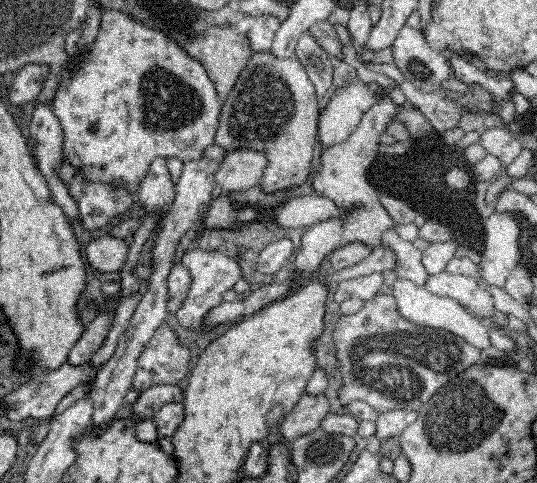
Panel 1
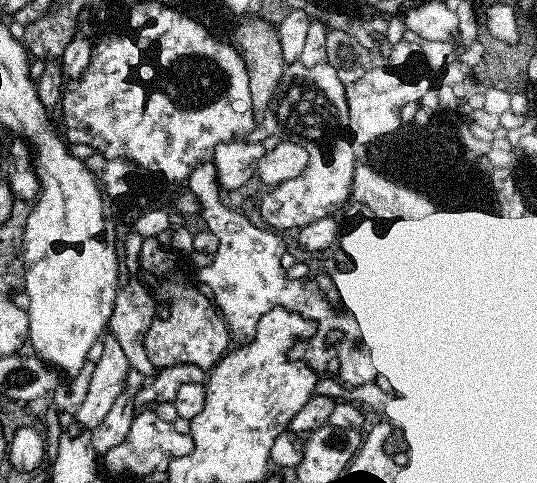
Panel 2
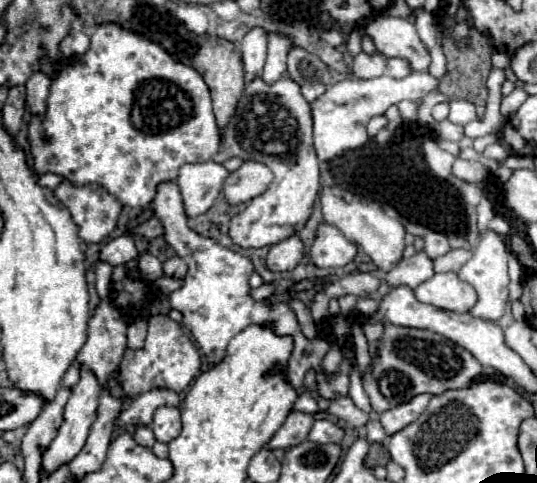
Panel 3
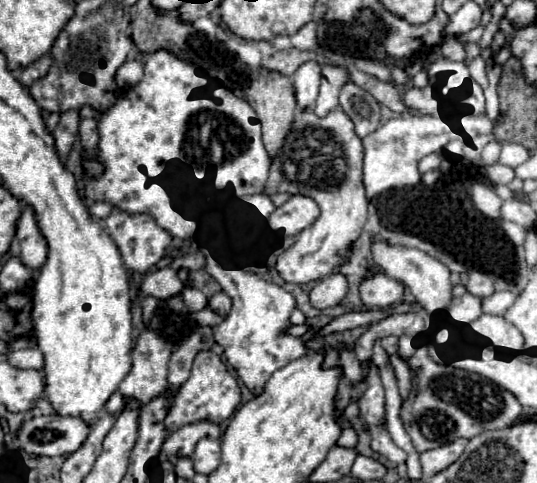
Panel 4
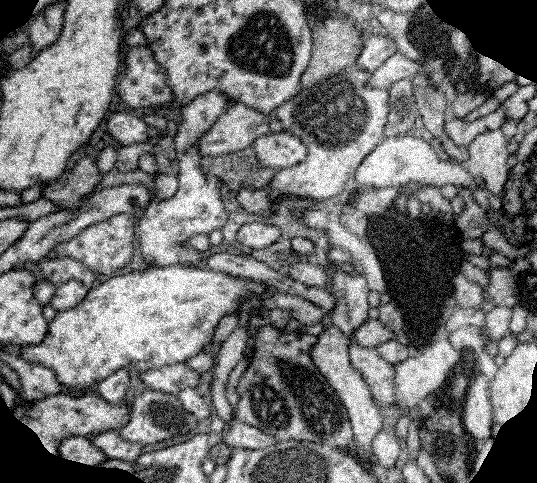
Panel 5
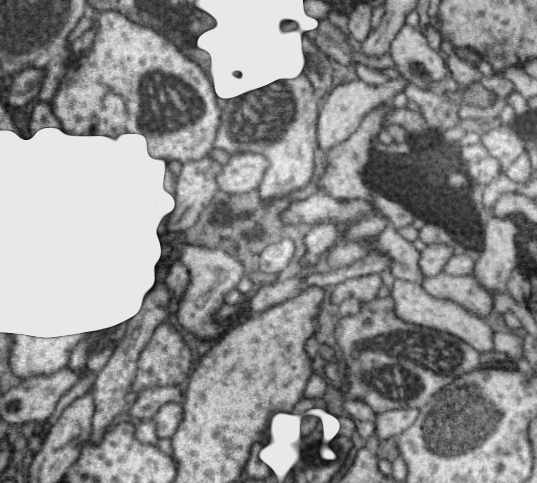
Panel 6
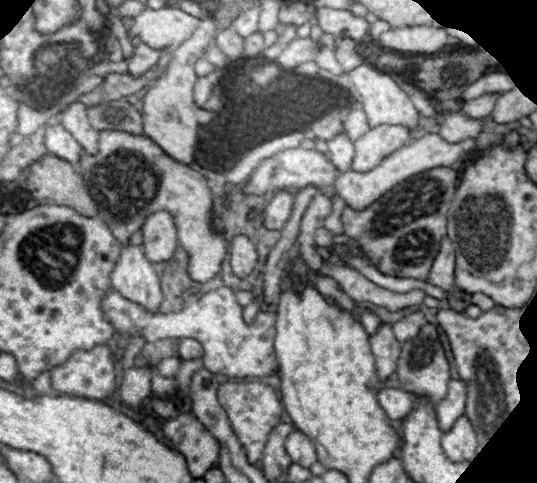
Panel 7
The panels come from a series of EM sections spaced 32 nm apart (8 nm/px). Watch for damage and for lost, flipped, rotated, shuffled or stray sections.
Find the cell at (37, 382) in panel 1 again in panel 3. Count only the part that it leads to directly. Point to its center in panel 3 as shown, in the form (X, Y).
(2, 410)

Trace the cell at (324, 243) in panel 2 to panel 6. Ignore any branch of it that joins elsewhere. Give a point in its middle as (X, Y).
(275, 258)

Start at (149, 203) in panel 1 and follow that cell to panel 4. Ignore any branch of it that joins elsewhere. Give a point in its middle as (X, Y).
(255, 338)

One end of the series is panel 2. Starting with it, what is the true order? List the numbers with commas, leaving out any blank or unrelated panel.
2, 3, 4, 7, 5, 6, 1

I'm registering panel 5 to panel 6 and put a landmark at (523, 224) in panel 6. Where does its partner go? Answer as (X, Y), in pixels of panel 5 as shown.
(469, 361)

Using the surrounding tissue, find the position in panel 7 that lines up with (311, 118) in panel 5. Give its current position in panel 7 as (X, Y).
(125, 204)

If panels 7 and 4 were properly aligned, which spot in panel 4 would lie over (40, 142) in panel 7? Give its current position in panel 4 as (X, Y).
(295, 62)

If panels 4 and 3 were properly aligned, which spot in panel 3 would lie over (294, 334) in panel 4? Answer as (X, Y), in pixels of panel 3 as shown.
(250, 298)

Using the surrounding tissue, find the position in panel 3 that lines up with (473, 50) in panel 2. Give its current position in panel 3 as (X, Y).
(433, 62)

